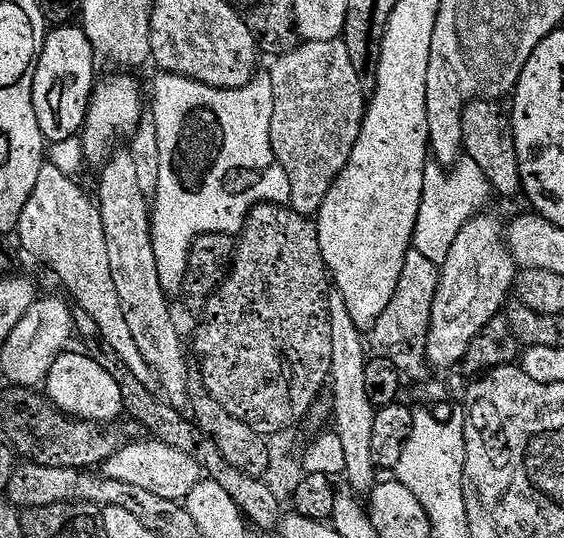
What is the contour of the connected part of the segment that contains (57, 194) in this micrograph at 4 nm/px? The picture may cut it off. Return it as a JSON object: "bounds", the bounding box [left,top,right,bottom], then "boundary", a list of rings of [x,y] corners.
{"bounds":[17,163,157,390],"boundary":[[[45,163],[41,167],[41,175],[37,175],[37,187],[33,187],[33,195],[29,195],[29,203],[25,203],[19,216],[17,236],[37,260],[44,261],[59,276],[60,283],[75,296],[74,304],[89,313],[100,327],[104,342],[120,356],[129,371],[145,387],[154,390],[157,385],[155,373],[137,349],[121,311],[109,267],[101,211],[92,194],[87,194],[77,182],[75,177],[65,175],[65,171],[57,171],[57,167]]]}

